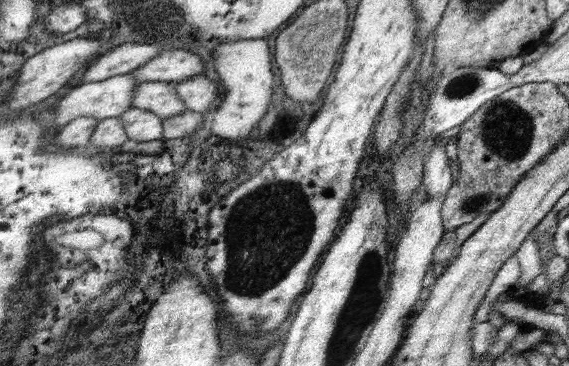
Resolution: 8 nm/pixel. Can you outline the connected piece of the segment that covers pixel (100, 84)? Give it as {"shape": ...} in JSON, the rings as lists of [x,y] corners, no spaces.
{"shape":[[[130,74],[117,75],[104,81],[96,81],[94,83],[84,83],[71,88],[56,105],[54,109],[54,127],[61,130],[70,122],[78,117],[96,117],[96,120],[103,121],[110,117],[119,117],[124,111],[130,110],[133,105],[134,88],[139,84]]]}

